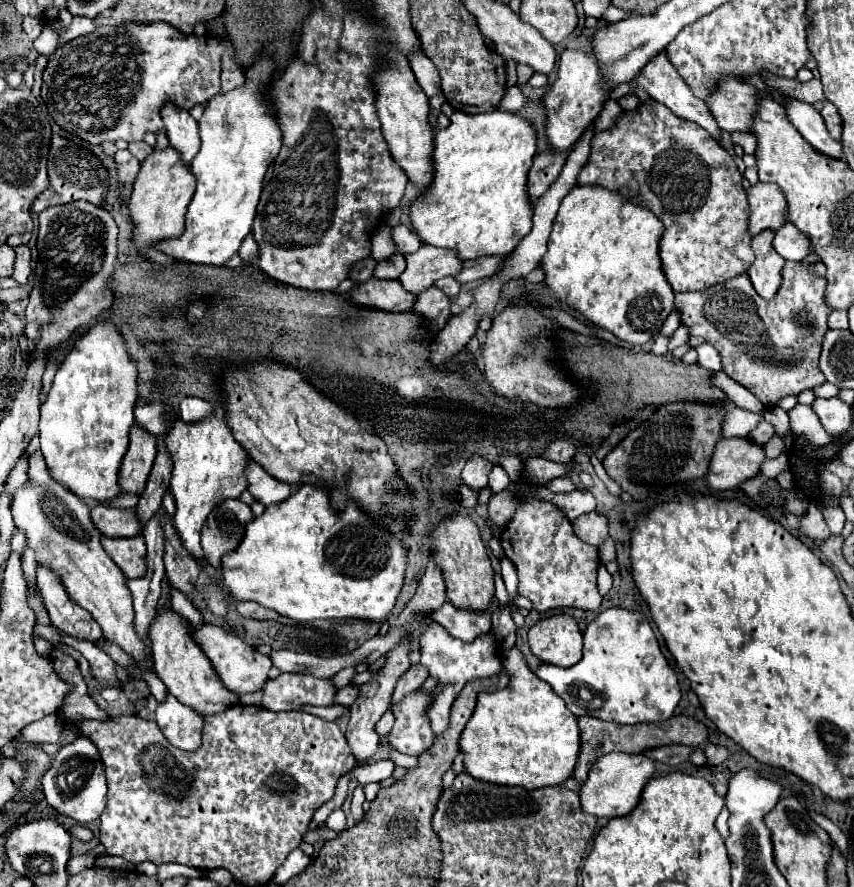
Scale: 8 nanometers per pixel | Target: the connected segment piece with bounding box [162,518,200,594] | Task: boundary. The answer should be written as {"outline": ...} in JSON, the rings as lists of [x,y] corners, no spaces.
{"outline":[[[170,518],[162,520],[164,528],[164,566],[166,576],[172,586],[182,590],[184,594],[194,588],[194,582],[200,574],[200,566],[188,556],[184,546],[180,546],[178,534],[174,530],[174,524]]]}

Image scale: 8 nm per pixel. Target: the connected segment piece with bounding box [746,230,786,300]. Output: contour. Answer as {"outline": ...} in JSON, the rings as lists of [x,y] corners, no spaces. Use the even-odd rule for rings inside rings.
{"outline":[[[764,230],[764,234],[752,238],[752,250],[756,254],[756,260],[746,272],[754,290],[764,300],[772,300],[776,296],[782,278],[780,270],[786,262],[784,258],[780,258],[780,254],[776,254],[776,250],[772,250],[772,234],[774,232]]]}

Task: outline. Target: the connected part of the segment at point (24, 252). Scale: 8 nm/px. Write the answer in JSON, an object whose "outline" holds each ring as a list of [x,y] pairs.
{"outline":[[[22,244],[16,248],[16,264],[14,264],[12,278],[24,286],[28,282],[28,276],[30,276],[30,248]]]}

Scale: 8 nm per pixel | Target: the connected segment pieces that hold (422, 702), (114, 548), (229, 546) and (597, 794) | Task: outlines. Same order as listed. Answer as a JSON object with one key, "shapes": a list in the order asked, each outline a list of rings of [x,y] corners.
{"shapes":[[[[416,688],[412,694],[406,694],[402,702],[392,704],[392,714],[396,718],[394,728],[390,730],[390,746],[408,756],[420,756],[434,744],[434,732],[428,720],[428,707],[432,706],[438,690]]],[[[102,536],[102,546],[126,578],[144,576],[144,570],[146,570],[146,562],[144,562],[146,544],[144,544],[142,536],[132,536],[132,538]]],[[[232,498],[220,504],[206,520],[202,528],[202,550],[206,562],[214,568],[222,568],[222,556],[236,550],[242,542],[248,520],[254,518],[250,506]]],[[[610,752],[602,756],[590,770],[586,782],[582,784],[580,802],[582,810],[586,814],[598,816],[598,818],[616,818],[630,814],[642,796],[642,790],[646,782],[652,778],[656,770],[654,760],[644,758],[644,754],[624,754],[624,752]]]]}

